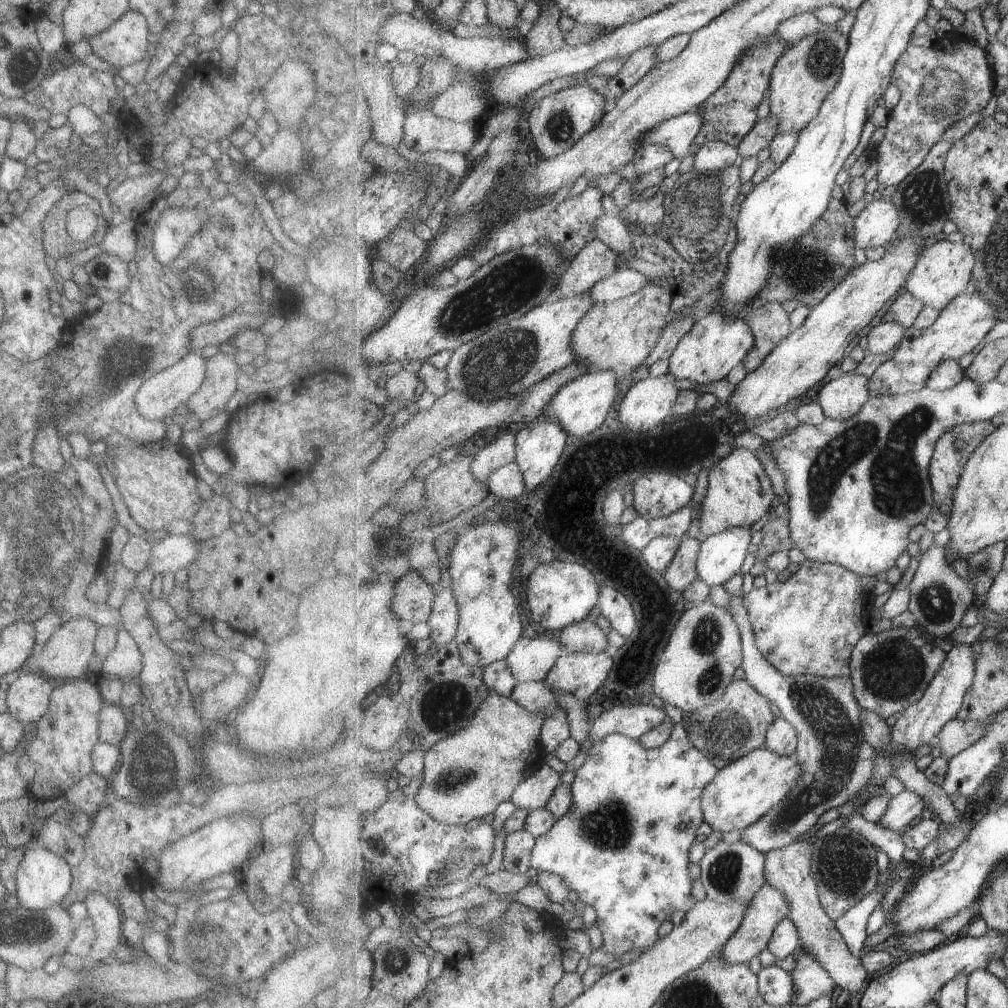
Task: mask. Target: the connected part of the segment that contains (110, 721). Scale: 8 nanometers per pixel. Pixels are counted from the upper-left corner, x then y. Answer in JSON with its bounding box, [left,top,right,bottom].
[98,701,128,747]

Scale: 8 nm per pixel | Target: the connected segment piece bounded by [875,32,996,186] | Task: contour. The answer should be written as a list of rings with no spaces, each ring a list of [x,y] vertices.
[[[951,32],[950,36],[936,40],[929,47],[909,45],[909,48],[897,61],[893,71],[893,82],[900,90],[900,99],[889,111],[884,139],[876,147],[878,164],[877,182],[885,186],[897,186],[902,183],[917,167],[923,164],[933,146],[943,140],[944,134],[956,122],[967,118],[973,113],[980,113],[993,98],[995,90],[994,70],[987,58],[985,48],[981,48],[968,36]]]

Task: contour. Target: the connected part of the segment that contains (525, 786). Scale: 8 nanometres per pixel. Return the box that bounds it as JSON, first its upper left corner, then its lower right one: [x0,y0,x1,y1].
[512,764,562,811]

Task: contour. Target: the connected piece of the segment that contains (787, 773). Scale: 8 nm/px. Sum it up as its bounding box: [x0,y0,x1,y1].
[702,747,804,833]

